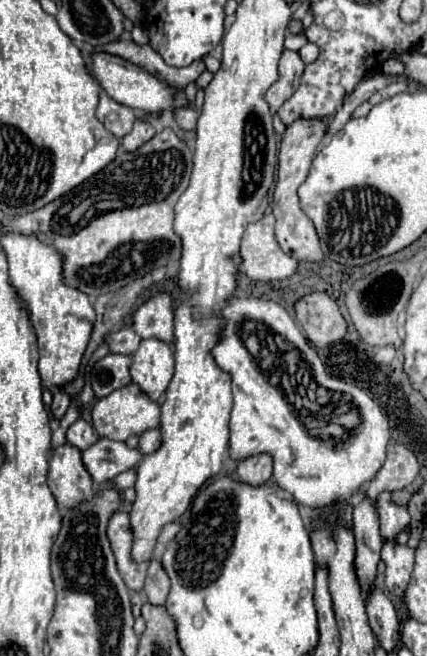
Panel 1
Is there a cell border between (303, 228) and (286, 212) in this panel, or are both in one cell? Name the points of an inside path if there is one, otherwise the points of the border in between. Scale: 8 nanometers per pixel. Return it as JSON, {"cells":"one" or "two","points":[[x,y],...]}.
{"cells":"one","points":[[303,227]]}

